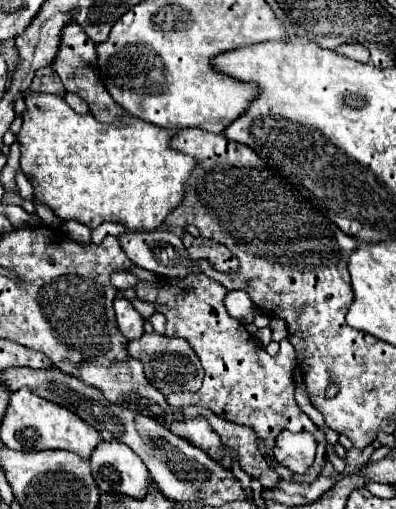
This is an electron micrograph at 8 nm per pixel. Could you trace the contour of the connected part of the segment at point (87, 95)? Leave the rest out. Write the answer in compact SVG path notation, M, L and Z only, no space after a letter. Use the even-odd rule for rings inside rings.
M70 24L70 26L64 26L62 30L62 44L60 44L60 50L58 50L58 56L54 60L54 70L56 74L60 76L64 88L68 92L74 92L78 96L82 96L82 100L90 106L90 114L94 118L100 118L100 122L106 122L106 124L116 124L120 122L118 118L122 116L130 116L126 114L108 94L104 82L96 76L94 68L92 68L92 60L96 60L96 44L90 42L90 38L86 38L84 30L78 26L78 24Z

